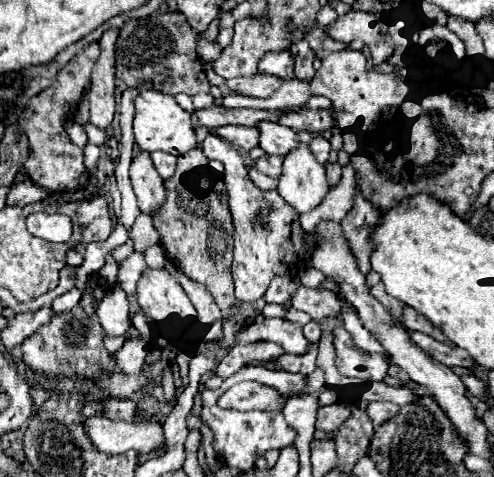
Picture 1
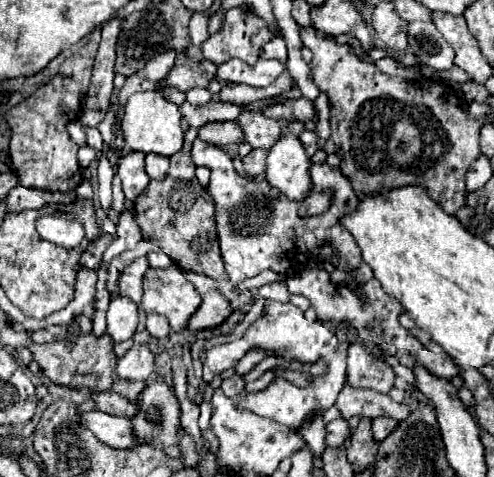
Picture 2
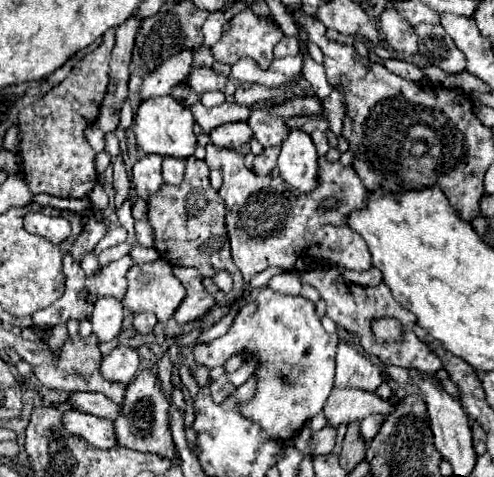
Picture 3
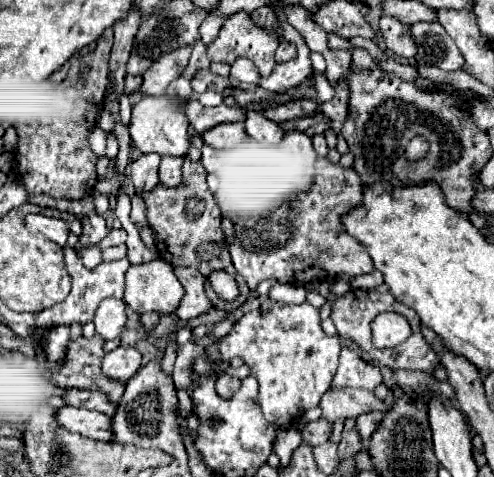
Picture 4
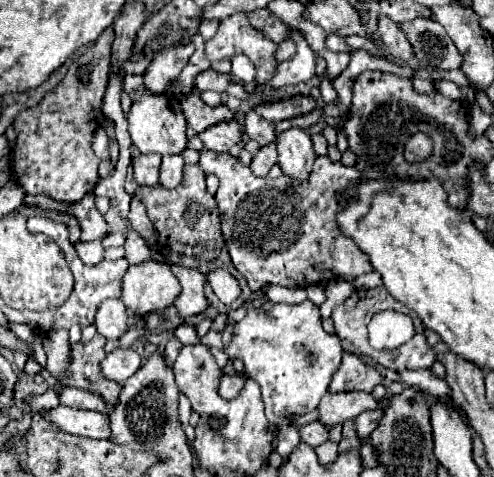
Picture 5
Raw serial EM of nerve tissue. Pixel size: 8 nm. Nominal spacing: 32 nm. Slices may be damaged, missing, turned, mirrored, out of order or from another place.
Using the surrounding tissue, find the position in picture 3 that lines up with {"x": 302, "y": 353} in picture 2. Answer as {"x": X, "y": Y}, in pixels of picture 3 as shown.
{"x": 289, "y": 348}

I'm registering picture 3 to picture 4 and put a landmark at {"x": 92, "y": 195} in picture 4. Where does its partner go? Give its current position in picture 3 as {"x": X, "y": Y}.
{"x": 93, "y": 195}

